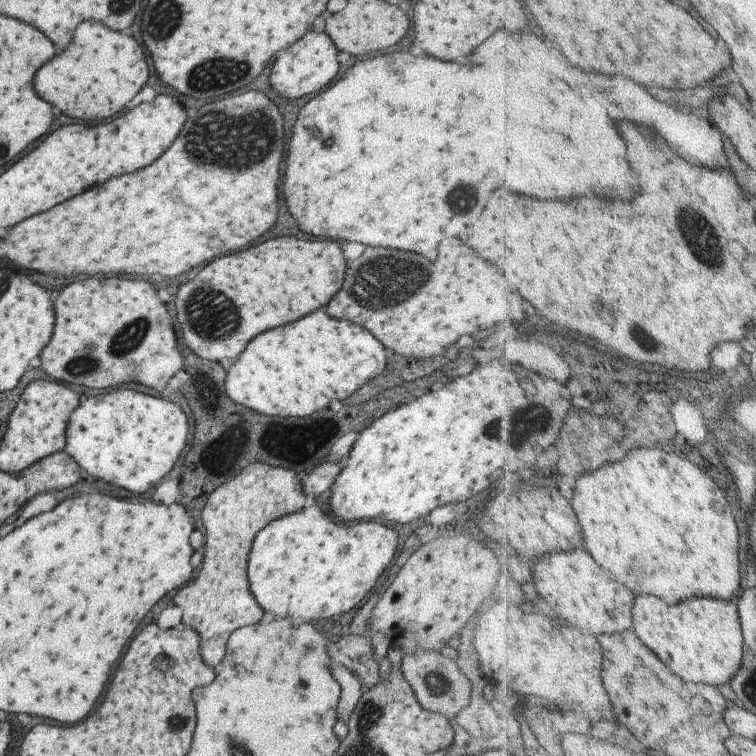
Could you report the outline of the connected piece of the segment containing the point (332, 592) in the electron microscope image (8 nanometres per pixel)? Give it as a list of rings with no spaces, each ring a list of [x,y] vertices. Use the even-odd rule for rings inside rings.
[[[313,504],[301,512],[281,516],[271,524],[265,524],[251,542],[247,558],[247,580],[255,602],[263,612],[275,618],[299,618],[321,620],[335,614],[343,614],[359,604],[359,600],[373,588],[385,566],[391,562],[397,546],[397,528],[387,528],[377,520],[361,524],[341,524],[333,516],[325,514],[321,506]]]

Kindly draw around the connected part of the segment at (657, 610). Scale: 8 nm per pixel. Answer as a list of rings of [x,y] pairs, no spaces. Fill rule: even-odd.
[[[639,596],[633,608],[635,630],[639,638],[649,646],[661,660],[686,681],[700,682],[705,685],[721,686],[732,681],[740,671],[744,660],[744,632],[737,602],[727,602],[719,598],[697,598],[685,600],[685,604],[669,606],[655,596]]]

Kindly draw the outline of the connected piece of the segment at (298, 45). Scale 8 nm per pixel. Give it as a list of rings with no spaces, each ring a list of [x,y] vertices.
[[[308,30],[301,38],[289,44],[285,52],[279,52],[277,58],[271,64],[269,72],[269,86],[271,90],[287,100],[297,100],[301,96],[313,94],[327,86],[335,74],[337,74],[337,56],[338,50],[333,46],[332,40],[323,32],[320,33]]]

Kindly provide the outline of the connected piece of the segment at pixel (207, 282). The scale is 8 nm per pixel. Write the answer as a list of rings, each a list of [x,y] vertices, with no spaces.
[[[281,236],[281,238],[271,238],[271,240],[265,240],[265,242],[259,242],[255,246],[249,246],[247,252],[233,252],[221,258],[215,258],[211,260],[209,264],[205,264],[195,278],[191,278],[189,282],[181,284],[175,292],[175,318],[177,318],[177,324],[179,324],[179,332],[181,332],[181,338],[183,342],[187,344],[187,348],[197,354],[199,358],[205,358],[205,360],[211,360],[211,362],[218,362],[221,358],[229,358],[234,360],[236,356],[241,352],[241,348],[251,340],[251,336],[257,336],[269,328],[275,328],[275,326],[281,326],[281,324],[289,324],[313,310],[319,310],[323,308],[329,298],[335,296],[335,292],[341,288],[341,282],[343,282],[343,272],[345,272],[345,262],[343,262],[343,256],[341,256],[341,248],[337,242],[329,242],[329,240],[301,240],[301,238],[295,238],[295,236]]]

